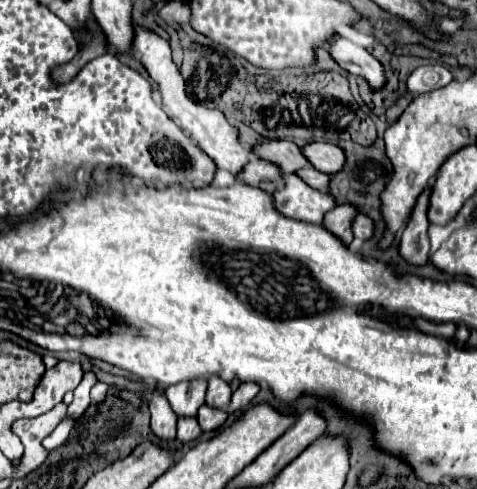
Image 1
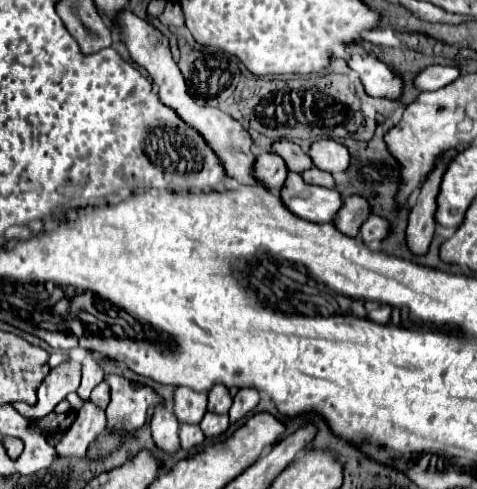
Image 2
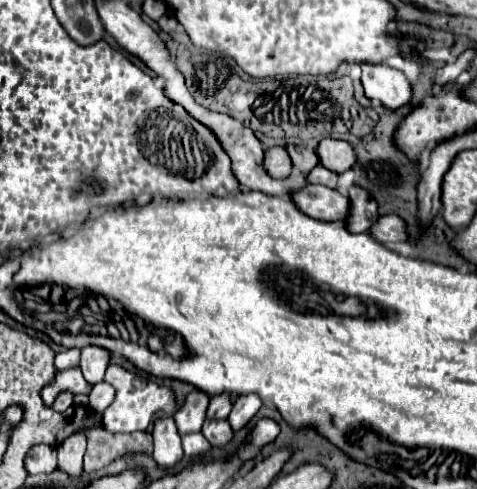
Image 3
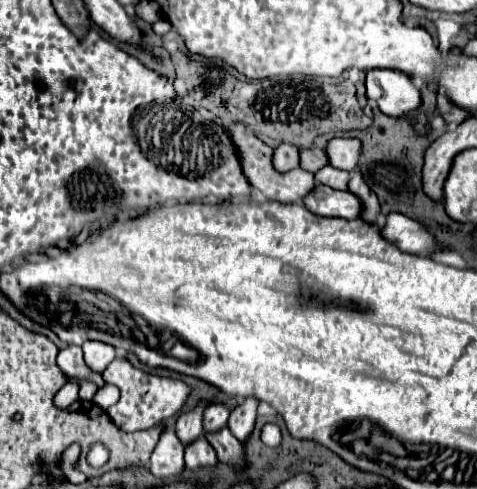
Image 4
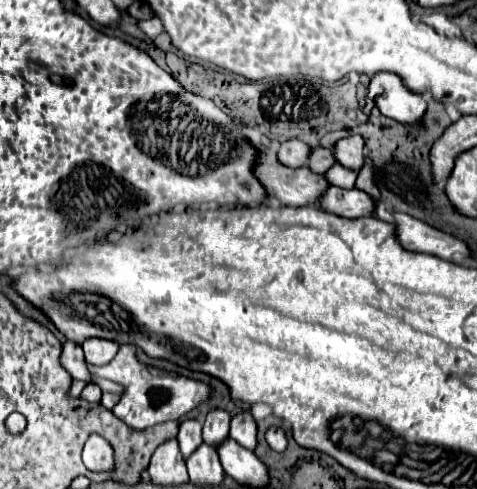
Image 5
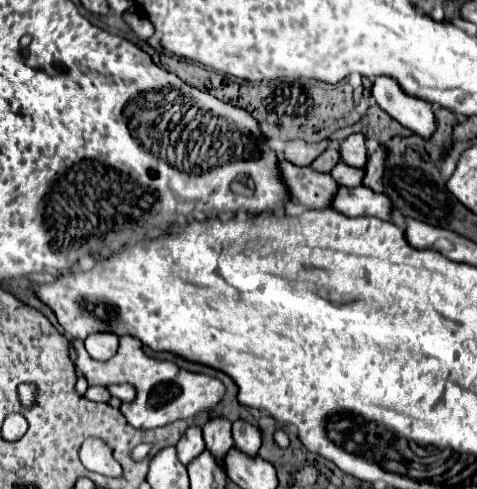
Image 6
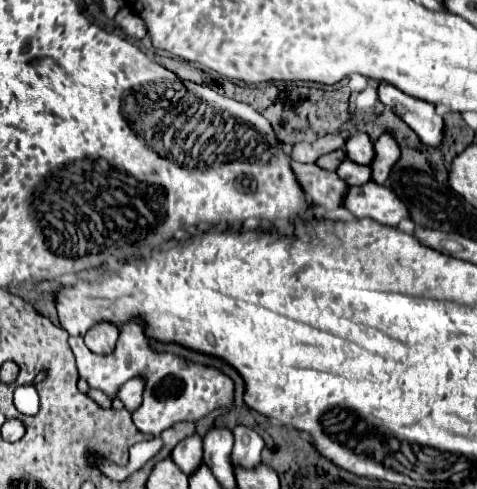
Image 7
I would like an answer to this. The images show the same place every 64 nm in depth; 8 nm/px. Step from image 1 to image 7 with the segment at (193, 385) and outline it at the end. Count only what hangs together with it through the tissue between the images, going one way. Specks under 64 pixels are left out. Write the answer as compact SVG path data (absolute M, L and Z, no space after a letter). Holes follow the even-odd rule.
M192 434L186 436L174 450L172 450L172 460L186 472L194 472L200 466L202 460L202 436L200 434Z

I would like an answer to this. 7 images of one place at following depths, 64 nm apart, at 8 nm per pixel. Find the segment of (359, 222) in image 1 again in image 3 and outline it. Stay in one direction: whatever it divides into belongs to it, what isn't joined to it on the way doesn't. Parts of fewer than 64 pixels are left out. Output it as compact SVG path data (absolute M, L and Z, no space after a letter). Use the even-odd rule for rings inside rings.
M394 214L388 216L378 216L376 224L368 228L368 234L378 240L380 244L390 244L390 242L406 242L406 224Z

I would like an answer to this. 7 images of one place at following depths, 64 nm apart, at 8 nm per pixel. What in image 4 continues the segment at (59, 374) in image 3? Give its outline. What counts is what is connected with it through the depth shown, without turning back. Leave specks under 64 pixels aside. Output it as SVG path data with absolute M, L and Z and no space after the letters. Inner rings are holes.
M66 376L66 378L68 378L68 382L76 382L80 386L80 400L92 400L92 396L98 390L98 386L94 382L90 382L90 380L76 380L72 376Z

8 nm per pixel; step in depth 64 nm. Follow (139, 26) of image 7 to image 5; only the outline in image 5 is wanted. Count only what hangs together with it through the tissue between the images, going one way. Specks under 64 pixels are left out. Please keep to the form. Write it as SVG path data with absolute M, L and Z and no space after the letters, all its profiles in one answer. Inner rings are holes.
M158 18L142 20L142 22L140 22L140 28L142 28L150 38L156 38L156 36L160 36L160 34L164 32L164 26L162 26L162 22L160 22Z

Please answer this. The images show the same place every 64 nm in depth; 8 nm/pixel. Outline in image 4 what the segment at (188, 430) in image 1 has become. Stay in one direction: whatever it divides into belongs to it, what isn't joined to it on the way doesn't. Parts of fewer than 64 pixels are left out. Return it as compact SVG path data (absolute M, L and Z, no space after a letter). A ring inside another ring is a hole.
M204 436L196 438L186 446L186 466L196 468L196 466L214 466L218 462L214 448L208 444Z

